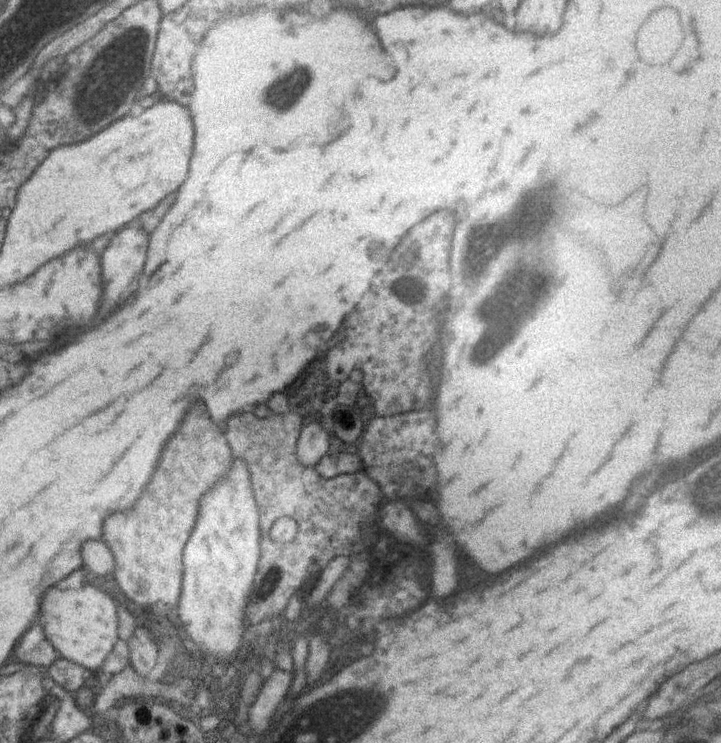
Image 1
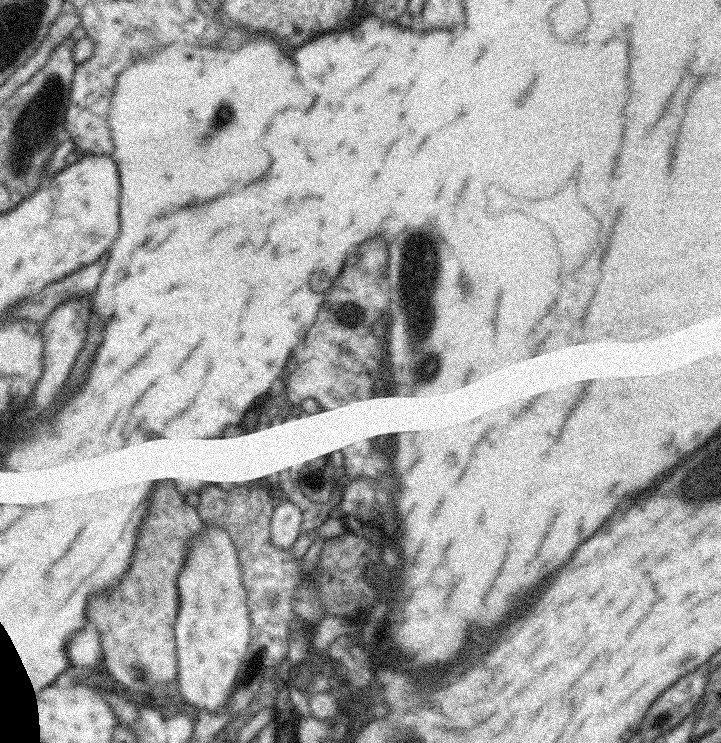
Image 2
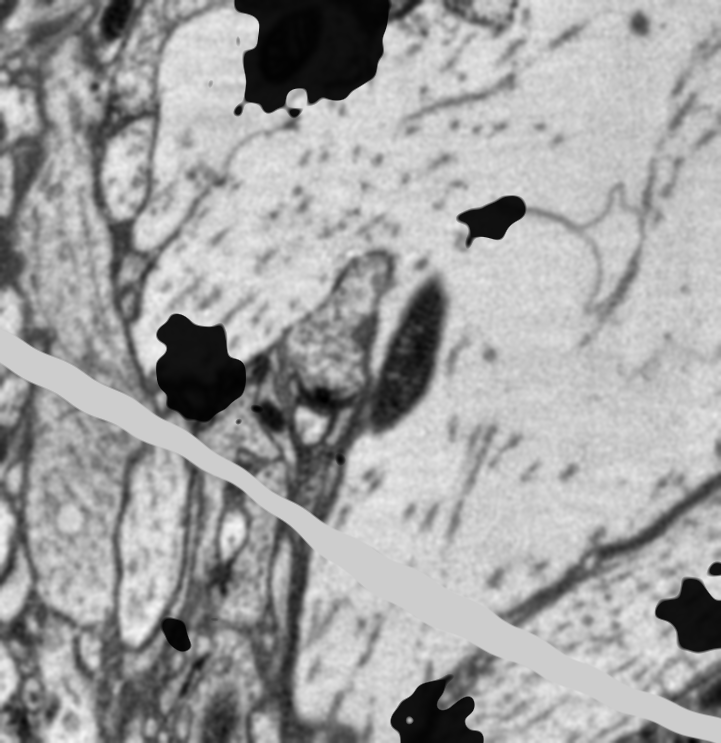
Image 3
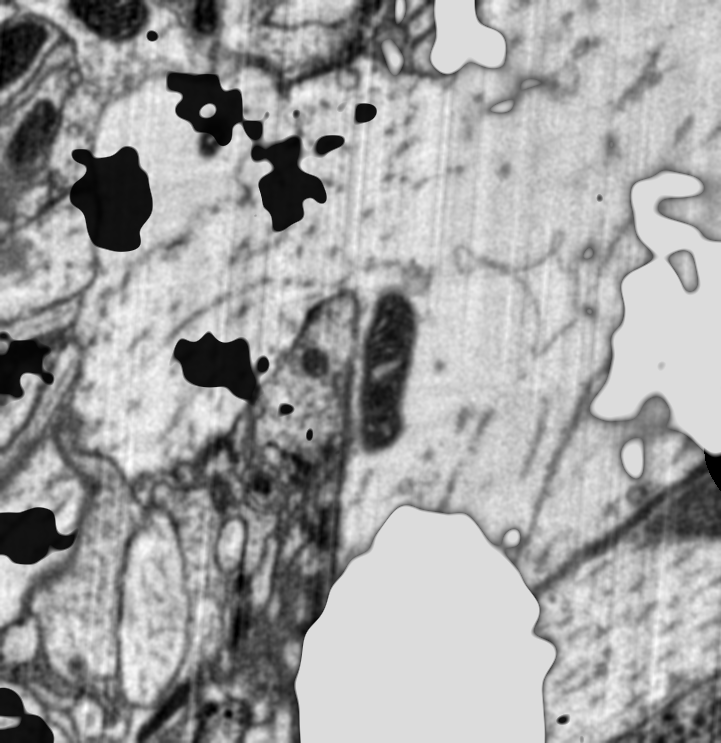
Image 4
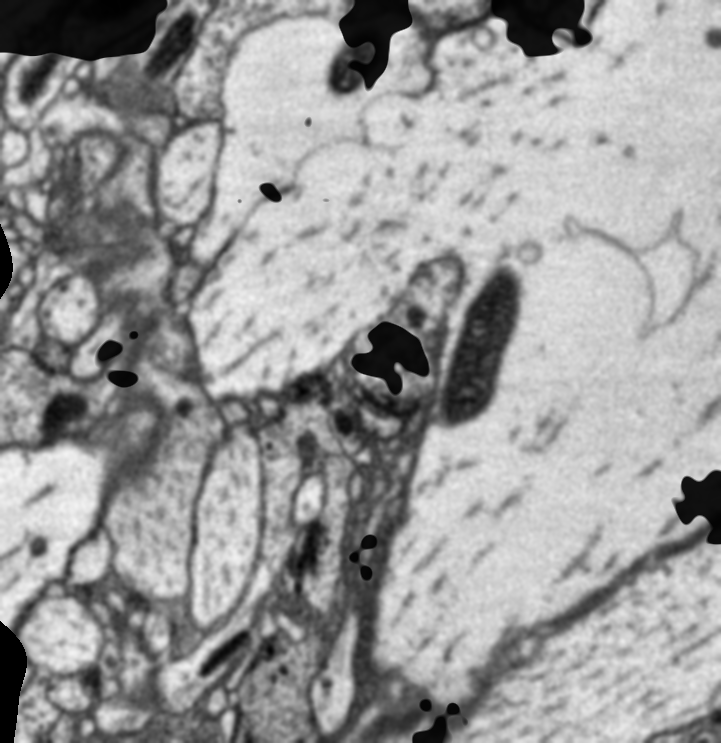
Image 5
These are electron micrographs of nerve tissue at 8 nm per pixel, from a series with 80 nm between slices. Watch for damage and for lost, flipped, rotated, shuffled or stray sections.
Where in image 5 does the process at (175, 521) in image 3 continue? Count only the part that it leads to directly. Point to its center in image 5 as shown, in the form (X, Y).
(231, 509)

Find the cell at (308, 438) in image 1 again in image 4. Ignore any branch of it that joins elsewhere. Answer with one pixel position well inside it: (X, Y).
(230, 547)

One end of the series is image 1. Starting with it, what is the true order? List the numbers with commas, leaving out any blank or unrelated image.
1, 2, 4, 5, 3

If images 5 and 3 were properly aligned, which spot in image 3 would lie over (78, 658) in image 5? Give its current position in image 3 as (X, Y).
(9, 700)

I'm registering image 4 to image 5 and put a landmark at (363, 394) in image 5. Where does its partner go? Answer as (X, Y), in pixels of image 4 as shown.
(265, 444)

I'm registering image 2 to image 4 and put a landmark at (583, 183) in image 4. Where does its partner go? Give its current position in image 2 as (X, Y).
(597, 109)

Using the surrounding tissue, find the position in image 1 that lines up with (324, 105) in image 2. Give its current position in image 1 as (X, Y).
(404, 73)

